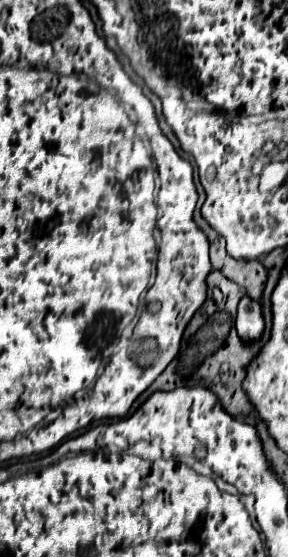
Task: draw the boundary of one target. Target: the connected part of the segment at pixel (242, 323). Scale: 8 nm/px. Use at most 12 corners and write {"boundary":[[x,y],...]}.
{"boundary":[[242,297],[236,331],[244,343],[256,343],[264,333],[260,303]]}

